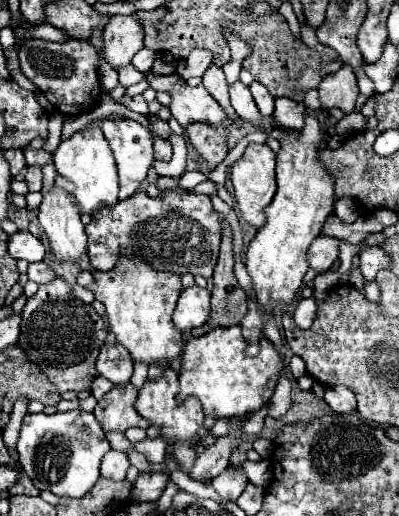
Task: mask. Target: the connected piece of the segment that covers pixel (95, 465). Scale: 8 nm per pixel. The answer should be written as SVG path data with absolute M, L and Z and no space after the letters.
M74 409L54 415L26 413L16 449L22 469L40 491L50 489L58 497L82 497L98 481L100 461L110 451L110 443L92 413Z

